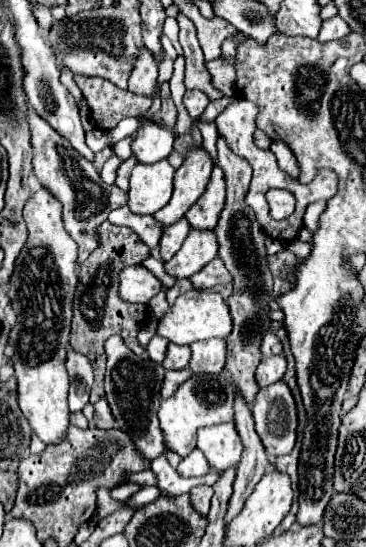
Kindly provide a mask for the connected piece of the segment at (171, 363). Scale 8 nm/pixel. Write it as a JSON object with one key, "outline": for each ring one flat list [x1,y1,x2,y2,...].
{"outline":[[168,344,168,354,162,362,166,370,182,370,190,362,190,348,188,346,178,346,178,344]]}

